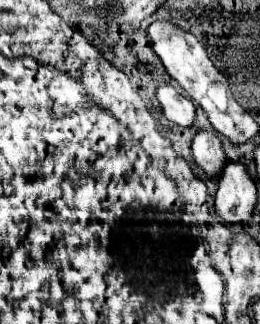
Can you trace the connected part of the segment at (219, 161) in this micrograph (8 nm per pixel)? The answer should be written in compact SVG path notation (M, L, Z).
M197 132L191 144L191 152L193 152L193 160L195 164L205 172L205 176L209 180L219 180L225 164L227 164L227 156L223 152L221 140L217 138L217 134L207 134L207 132Z

